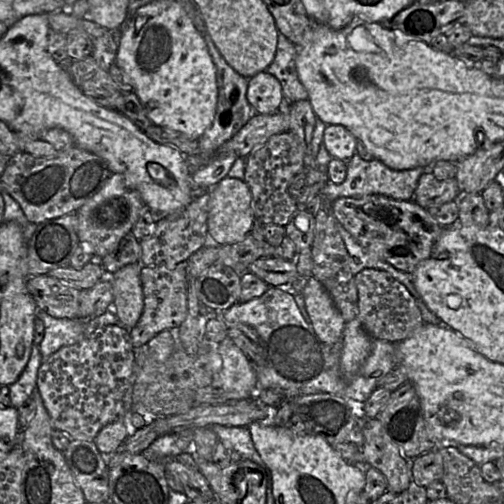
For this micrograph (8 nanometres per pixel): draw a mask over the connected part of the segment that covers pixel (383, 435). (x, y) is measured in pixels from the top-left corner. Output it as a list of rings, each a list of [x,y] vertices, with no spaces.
[[[366,418],[363,427],[364,461],[378,469],[387,480],[387,491],[400,493],[413,480],[411,462],[390,439],[377,418]]]

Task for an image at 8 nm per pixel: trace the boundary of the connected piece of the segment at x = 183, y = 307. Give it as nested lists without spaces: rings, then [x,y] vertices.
[[[185,262],[174,268],[164,265],[140,267],[144,308],[137,324],[129,329],[133,347],[140,348],[163,330],[175,330],[187,316],[187,272]]]

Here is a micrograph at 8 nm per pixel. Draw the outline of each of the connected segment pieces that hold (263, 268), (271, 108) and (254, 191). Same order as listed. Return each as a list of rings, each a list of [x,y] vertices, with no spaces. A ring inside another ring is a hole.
[[[273,256],[254,260],[248,265],[247,270],[274,287],[292,283],[298,277],[301,277],[297,271],[295,261]]]
[[[266,71],[248,79],[246,97],[258,114],[279,111],[284,98],[279,81]]]
[[[291,132],[272,135],[246,157],[244,182],[251,192],[254,218],[262,224],[276,224],[285,228],[298,209],[288,188],[293,178],[303,168],[303,148]]]

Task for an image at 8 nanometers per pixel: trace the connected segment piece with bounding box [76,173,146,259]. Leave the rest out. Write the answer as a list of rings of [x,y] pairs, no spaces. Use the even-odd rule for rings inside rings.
[[[112,173],[101,189],[76,211],[79,241],[91,244],[94,259],[102,259],[115,250],[120,240],[131,232],[144,207],[140,195],[126,186],[123,175]]]

